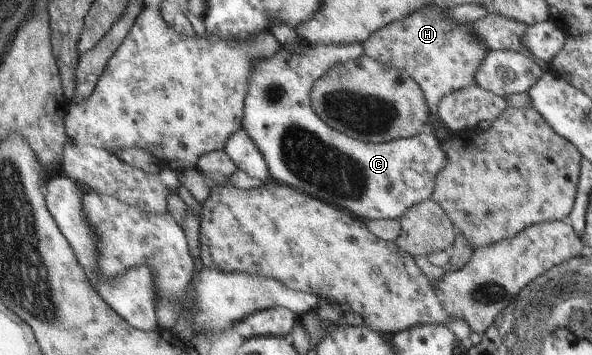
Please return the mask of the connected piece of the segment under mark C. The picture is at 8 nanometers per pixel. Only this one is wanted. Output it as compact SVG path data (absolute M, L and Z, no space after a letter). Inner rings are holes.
M305 43L305 45L302 45L297 51L299 52L299 55L291 55L287 49L283 49L281 46L281 50L275 57L257 65L255 73L252 73L252 76L250 77L248 97L244 103L244 121L241 128L245 128L246 132L252 135L253 141L260 147L261 153L264 154L264 157L267 159L268 169L271 171L271 181L287 184L289 187L294 187L295 189L301 190L320 200L347 209L347 211L350 211L354 216L366 221L387 218L400 219L408 209L431 198L432 193L436 191L436 181L439 178L439 173L443 172L444 167L448 164L448 154L445 153L442 143L440 143L435 134L431 133L431 131L424 130L421 131L421 133L414 135L412 138L401 138L382 144L364 142L337 131L333 126L330 126L328 122L320 118L311 105L310 93L317 79L320 79L325 72L331 71L337 64L345 64L359 59L364 54L362 43L336 46L315 46L314 44Z

